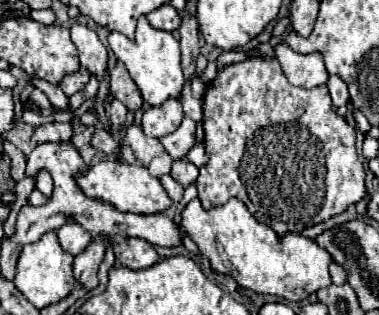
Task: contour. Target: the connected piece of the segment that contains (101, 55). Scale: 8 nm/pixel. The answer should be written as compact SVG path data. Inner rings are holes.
M74 23L72 29L70 29L70 33L72 33L72 43L78 49L80 65L86 67L90 75L102 79L102 75L106 71L108 51L100 43L98 35L92 29L88 29L86 25L80 25L80 23Z

